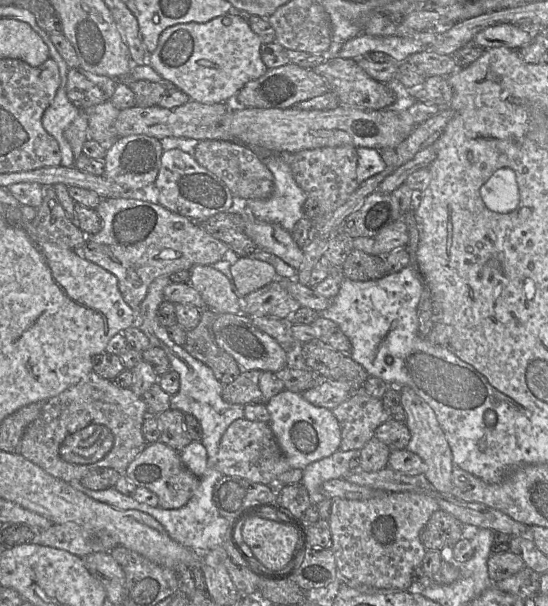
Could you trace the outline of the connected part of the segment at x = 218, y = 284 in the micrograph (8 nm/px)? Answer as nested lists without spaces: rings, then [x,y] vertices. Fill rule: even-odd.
[[[212,265],[192,267],[189,284],[198,291],[207,308],[216,314],[244,314],[243,297],[234,293],[228,278]]]

